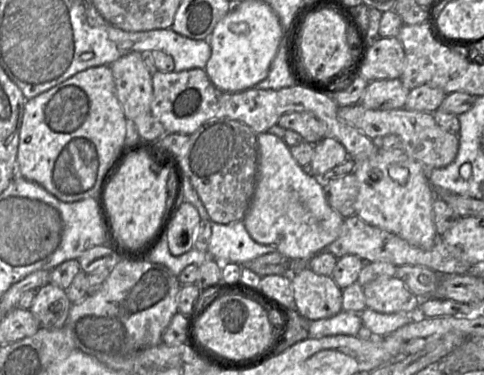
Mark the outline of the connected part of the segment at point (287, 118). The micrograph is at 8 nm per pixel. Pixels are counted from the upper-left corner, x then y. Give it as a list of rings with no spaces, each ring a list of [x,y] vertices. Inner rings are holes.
[[[292,112],[282,115],[277,123],[286,130],[300,134],[305,142],[317,144],[328,135],[328,127],[321,119],[307,112]]]

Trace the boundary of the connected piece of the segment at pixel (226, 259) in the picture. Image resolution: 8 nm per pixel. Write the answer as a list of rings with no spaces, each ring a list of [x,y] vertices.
[[[242,220],[229,224],[211,223],[211,238],[208,253],[219,263],[244,265],[259,256],[276,252],[276,246],[254,241]]]

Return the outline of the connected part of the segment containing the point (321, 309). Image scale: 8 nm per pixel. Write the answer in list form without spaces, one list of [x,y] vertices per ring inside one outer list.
[[[304,267],[291,276],[296,311],[309,321],[329,318],[342,311],[342,289],[331,276],[319,275]]]

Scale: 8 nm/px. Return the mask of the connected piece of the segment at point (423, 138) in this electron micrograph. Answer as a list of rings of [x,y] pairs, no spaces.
[[[362,105],[339,106],[338,115],[347,124],[357,128],[372,140],[380,140],[386,135],[394,134],[401,138],[403,150],[414,160],[422,163],[426,169],[444,168],[451,164],[458,153],[458,135],[449,133],[440,127],[433,113],[408,110],[373,110]]]

